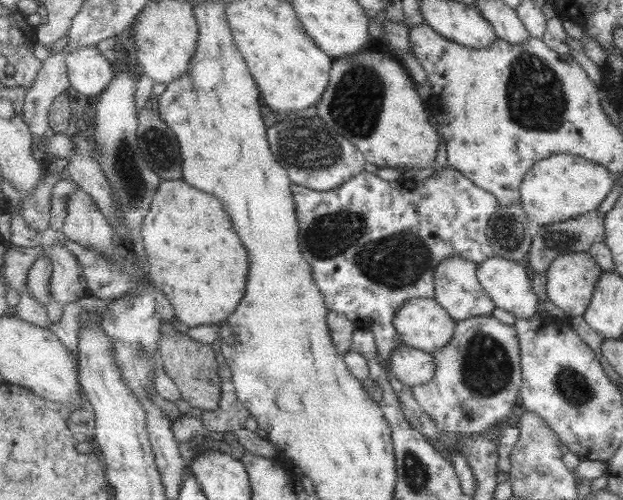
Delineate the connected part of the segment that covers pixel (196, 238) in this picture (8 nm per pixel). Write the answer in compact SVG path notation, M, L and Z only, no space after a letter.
M164 180L142 231L151 267L150 277L156 287L170 295L184 324L191 330L198 326L222 325L234 315L247 294L250 255L232 217L224 209L224 202L216 194L206 193L186 180Z

